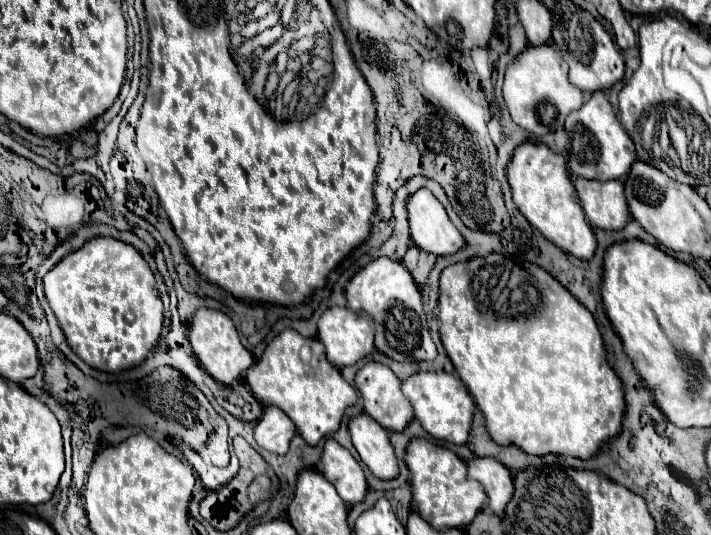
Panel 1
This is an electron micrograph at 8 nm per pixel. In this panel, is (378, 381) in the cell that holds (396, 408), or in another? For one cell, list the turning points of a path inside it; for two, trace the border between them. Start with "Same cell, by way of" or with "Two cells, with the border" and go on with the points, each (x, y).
Same cell, by way of (388, 389)

